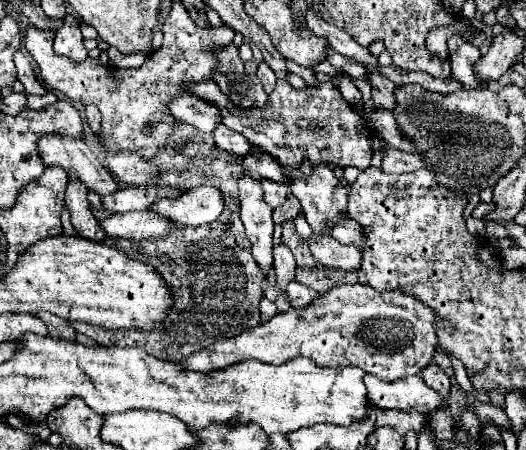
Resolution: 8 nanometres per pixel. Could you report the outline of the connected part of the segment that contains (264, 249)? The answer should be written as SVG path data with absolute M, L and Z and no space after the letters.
M242 176L238 180L240 184L240 212L242 212L242 224L246 228L246 236L252 244L252 254L260 268L264 268L264 274L272 266L272 208L264 202L262 194L262 178Z

